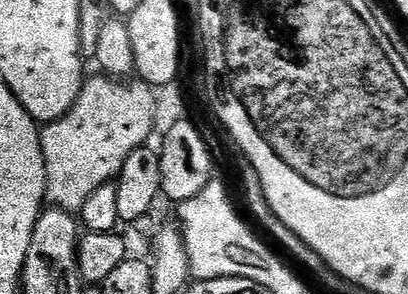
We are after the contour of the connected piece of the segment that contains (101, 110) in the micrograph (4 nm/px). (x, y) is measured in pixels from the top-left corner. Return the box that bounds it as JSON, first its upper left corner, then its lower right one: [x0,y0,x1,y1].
[40,76,155,212]

